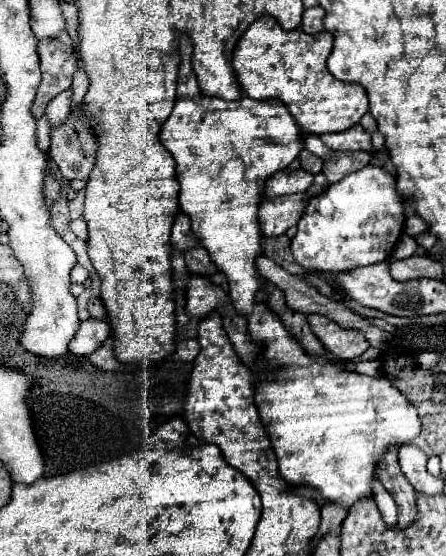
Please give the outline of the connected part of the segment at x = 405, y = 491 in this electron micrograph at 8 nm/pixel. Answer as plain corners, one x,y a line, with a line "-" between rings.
389,446
381,460
377,462
375,476
381,480
381,484
387,488
387,492
393,496
397,510
399,510
399,526
409,526
415,518
415,490
407,482
407,478
401,474
397,466
397,446

